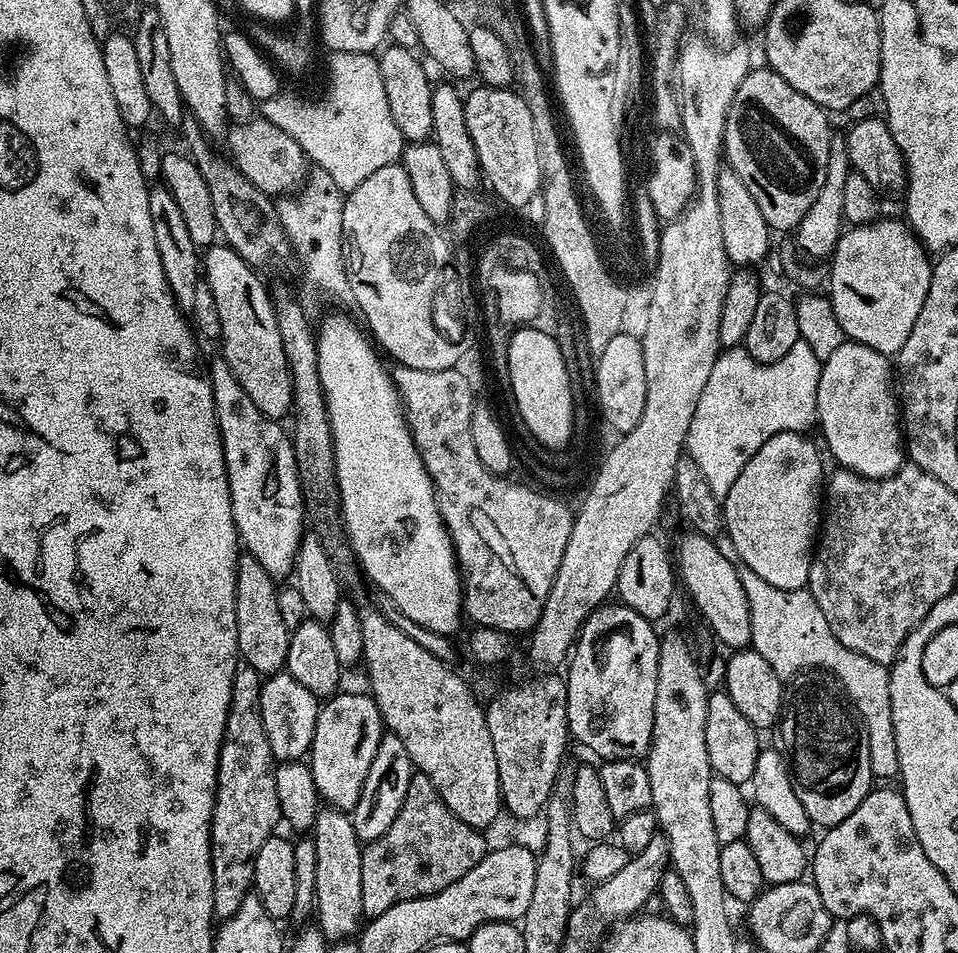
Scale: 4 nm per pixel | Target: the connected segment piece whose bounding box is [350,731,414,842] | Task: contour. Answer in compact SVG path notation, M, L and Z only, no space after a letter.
M385 731L382 742L378 742L378 754L374 754L374 762L370 762L370 774L366 774L362 794L350 813L352 825L361 842L382 838L382 834L390 830L394 818L398 818L398 810L402 810L402 802L406 798L406 790L410 790L410 778L413 774L412 759L410 754L406 754L402 738Z

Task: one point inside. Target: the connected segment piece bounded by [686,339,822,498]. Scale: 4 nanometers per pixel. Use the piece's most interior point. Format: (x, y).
(744, 403)

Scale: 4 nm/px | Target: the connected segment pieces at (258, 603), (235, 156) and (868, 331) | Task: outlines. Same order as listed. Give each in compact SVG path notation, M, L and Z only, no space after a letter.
M241 555L236 564L235 621L238 627L239 657L264 676L281 671L288 661L291 631L278 607L278 586L257 559Z
M263 118L248 120L245 124L233 123L226 133L228 148L232 151L231 163L243 174L247 180L254 182L258 190L267 196L284 198L295 193L308 178L310 161L304 155L302 146L286 134L286 130L278 130L270 121Z
M877 218L872 223L849 227L837 242L830 263L830 299L845 337L885 354L899 352L910 338L930 290L933 261L928 249L903 219Z

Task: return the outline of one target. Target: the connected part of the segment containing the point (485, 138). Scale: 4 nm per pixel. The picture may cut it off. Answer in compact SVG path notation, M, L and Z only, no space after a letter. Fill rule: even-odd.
M476 86L472 93L464 96L464 113L466 114L466 130L470 130L470 139L474 141L474 150L478 150L478 162L480 163L480 171L486 184L489 184L510 207L516 210L523 210L526 202L530 202L530 198L539 196L540 194L540 167L538 166L538 138L534 138L534 118L530 118L530 106L527 99L523 95L520 96L516 92L512 92L511 87L506 88L489 88L487 86Z

